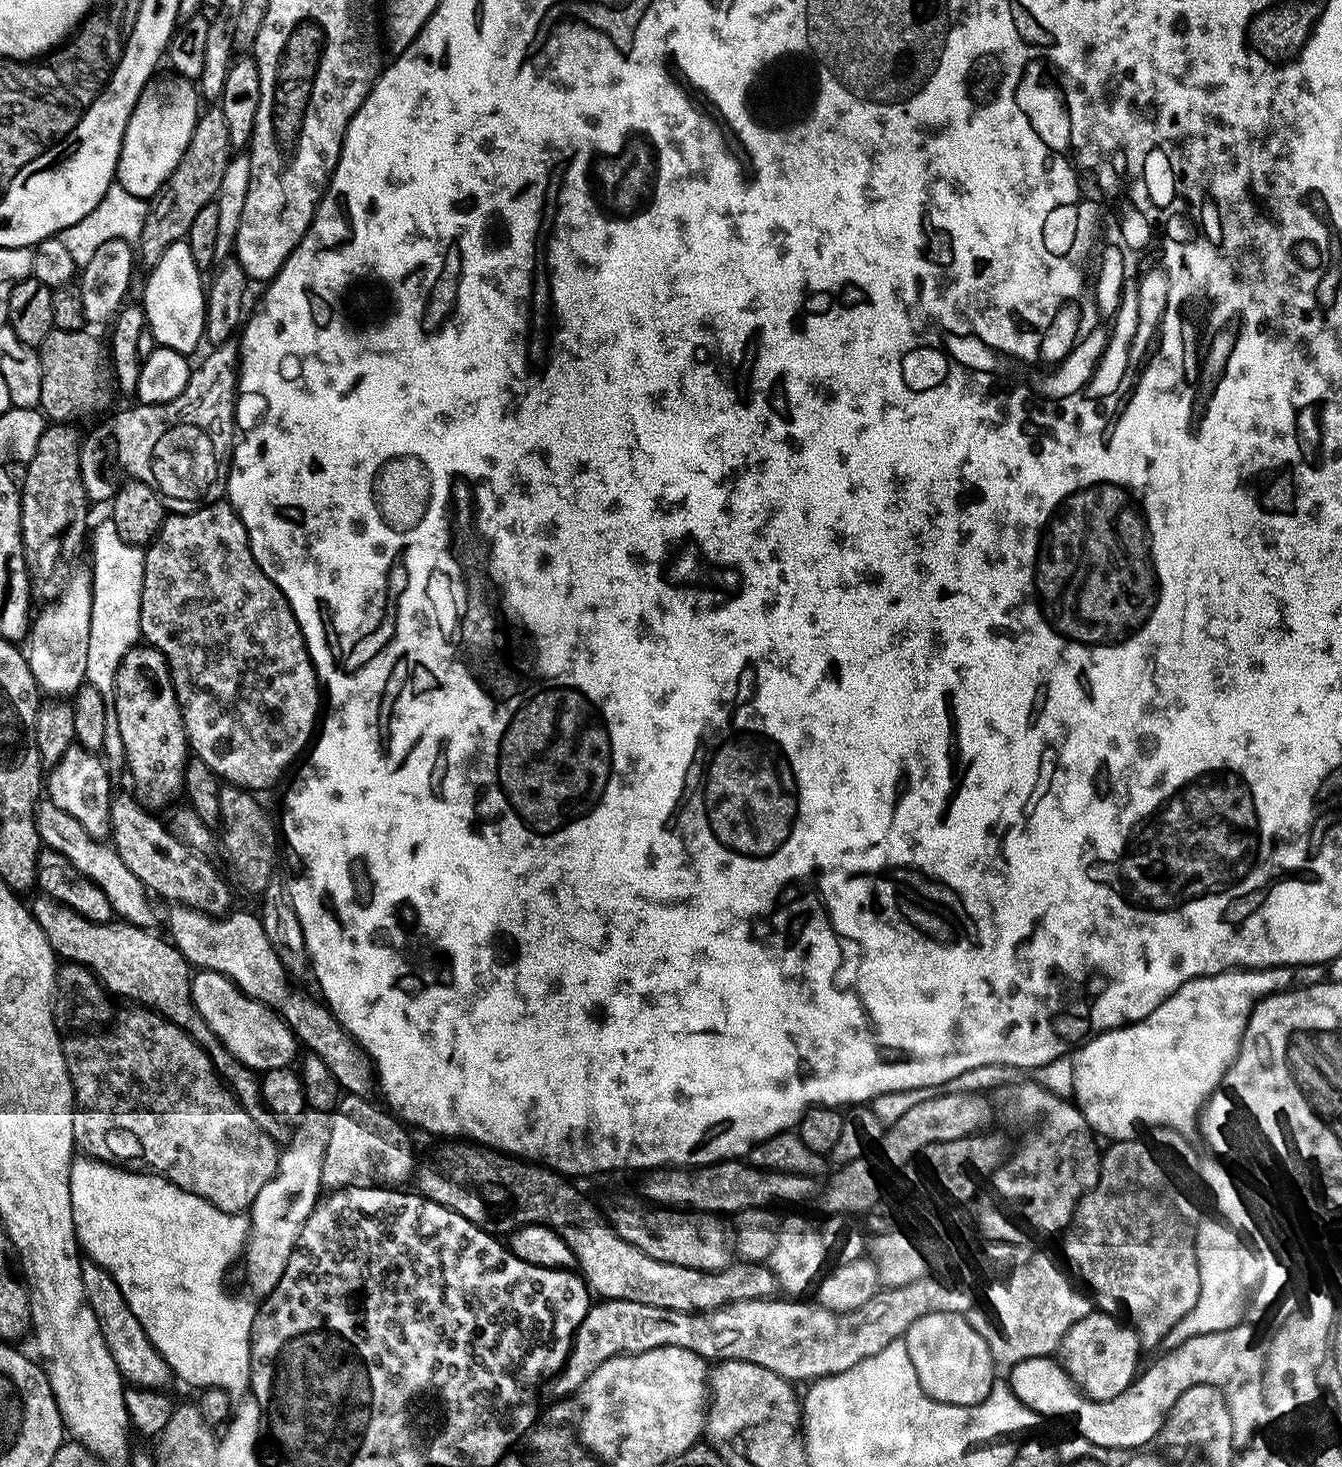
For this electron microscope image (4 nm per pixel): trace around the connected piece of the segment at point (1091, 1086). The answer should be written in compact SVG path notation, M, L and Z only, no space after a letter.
M1291 967L1241 968L1213 976L1199 976L1166 998L1166 1002L1162 1002L1162 1006L1158 1006L1158 1010L1150 1013L1146 1020L1093 1036L1075 1049L1071 1057L1071 1095L1093 1133L1104 1135L1108 1142L1131 1141L1141 1131L1140 1124L1145 1124L1143 1127L1148 1130L1173 1128L1175 1132L1195 1133L1205 1102L1223 1085L1225 1074L1236 1060L1252 1012L1265 996L1291 989L1294 984L1292 972Z

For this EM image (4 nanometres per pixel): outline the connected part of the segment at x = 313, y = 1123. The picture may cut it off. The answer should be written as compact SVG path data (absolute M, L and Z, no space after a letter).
M310 1110L303 1115L303 1120L290 1144L281 1151L275 1174L259 1190L248 1211L248 1241L242 1265L244 1264L246 1282L258 1298L268 1296L281 1281L290 1254L301 1236L302 1227L316 1208L324 1188L321 1176L326 1144L329 1142L328 1116Z

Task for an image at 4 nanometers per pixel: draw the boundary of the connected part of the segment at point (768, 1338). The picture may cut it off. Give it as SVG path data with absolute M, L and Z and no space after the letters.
M929 1274L923 1276L922 1278L918 1278L918 1282L909 1282L906 1286L898 1286L897 1288L886 1288L883 1290L877 1290L874 1294L874 1298L870 1298L870 1302L862 1302L862 1306L858 1306L858 1310L850 1310L849 1312L831 1312L829 1308L823 1308L821 1304L815 1302L809 1302L809 1304L803 1304L805 1301L800 1298L761 1298L758 1300L743 1300L742 1302L734 1302L733 1304L724 1304L720 1308L715 1308L712 1312L683 1312L682 1310L666 1310L662 1306L650 1306L649 1304L643 1304L642 1302L630 1302L629 1300L605 1300L601 1299L599 1302L593 1303L592 1307L588 1309L588 1313L586 1314L586 1318L582 1322L582 1326L576 1332L576 1338L572 1341L572 1352L568 1355L567 1362L564 1363L563 1368L560 1369L559 1372L556 1373L554 1379L551 1381L552 1384L552 1396L556 1398L568 1398L573 1394L579 1393L580 1387L584 1385L586 1382L586 1378L590 1378L590 1374L594 1374L594 1370L598 1370L598 1366L602 1366L602 1362L606 1362L612 1356L623 1356L625 1354L631 1354L633 1352L645 1352L646 1350L654 1350L655 1348L665 1348L665 1346L678 1346L682 1350L690 1350L694 1354L698 1354L702 1357L702 1359L709 1362L719 1362L722 1360L741 1360L742 1362L754 1362L758 1366L766 1366L766 1370L774 1370L774 1374L778 1374L784 1380L789 1382L797 1382L796 1380L804 1380L803 1382L815 1382L820 1379L822 1376L833 1376L834 1374L838 1374L842 1370L850 1370L850 1366L858 1366L858 1362L862 1362L866 1358L870 1358L870 1354L878 1354L878 1350L883 1350L885 1346L890 1346L890 1342L894 1342L895 1340L902 1340L906 1333L910 1330L910 1326L914 1326L914 1322L918 1322L918 1318L926 1318L926 1314L954 1314L955 1312L959 1312L961 1314L966 1314L971 1310L971 1308L976 1307L978 1303L978 1288L976 1292L976 1288L971 1284L968 1280L963 1280L960 1276L942 1276L946 1274Z

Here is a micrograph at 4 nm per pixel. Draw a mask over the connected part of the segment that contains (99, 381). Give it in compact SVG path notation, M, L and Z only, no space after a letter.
M53 327L50 334L46 334L44 341L38 345L40 361L42 362L42 394L38 408L49 421L76 422L79 416L92 412L100 404L104 392L104 372L106 376L106 348L100 345L96 336L91 336L88 330L62 330Z

